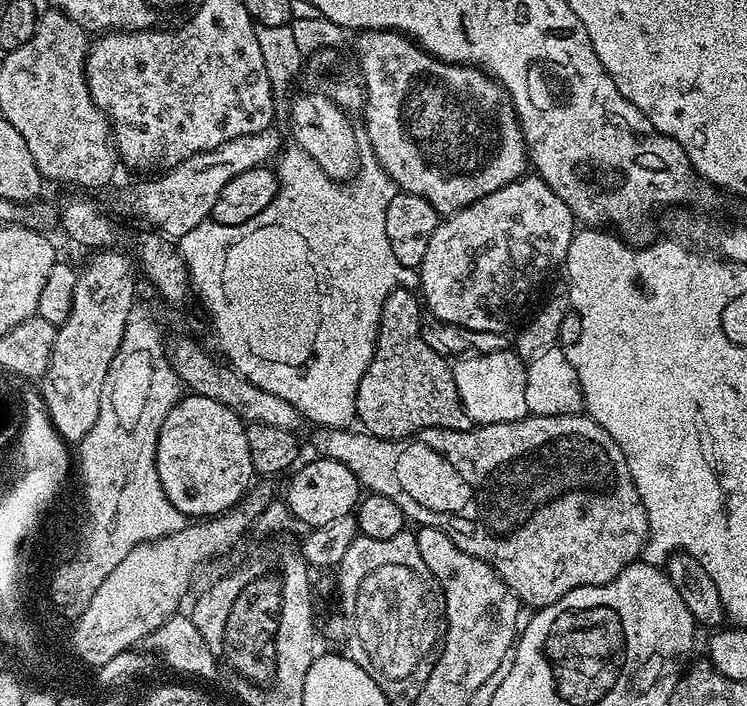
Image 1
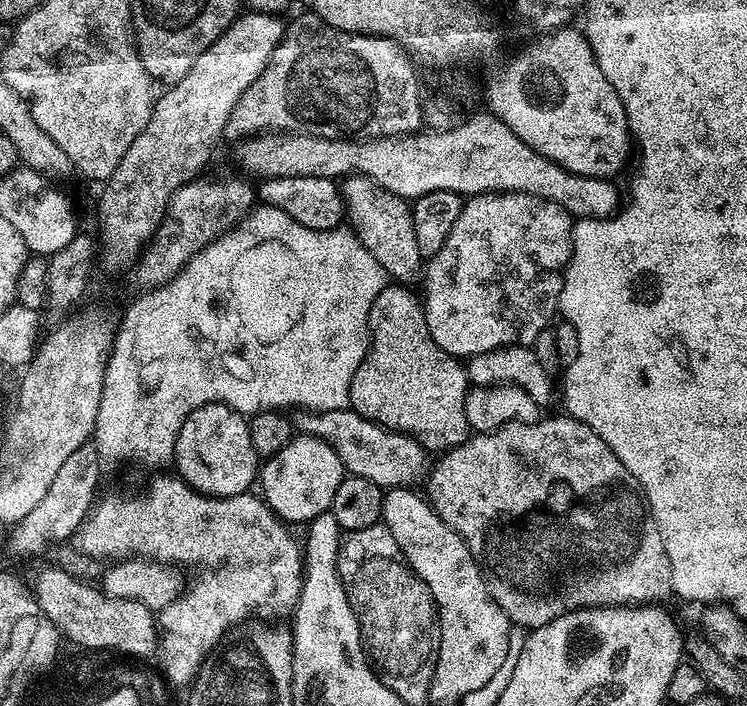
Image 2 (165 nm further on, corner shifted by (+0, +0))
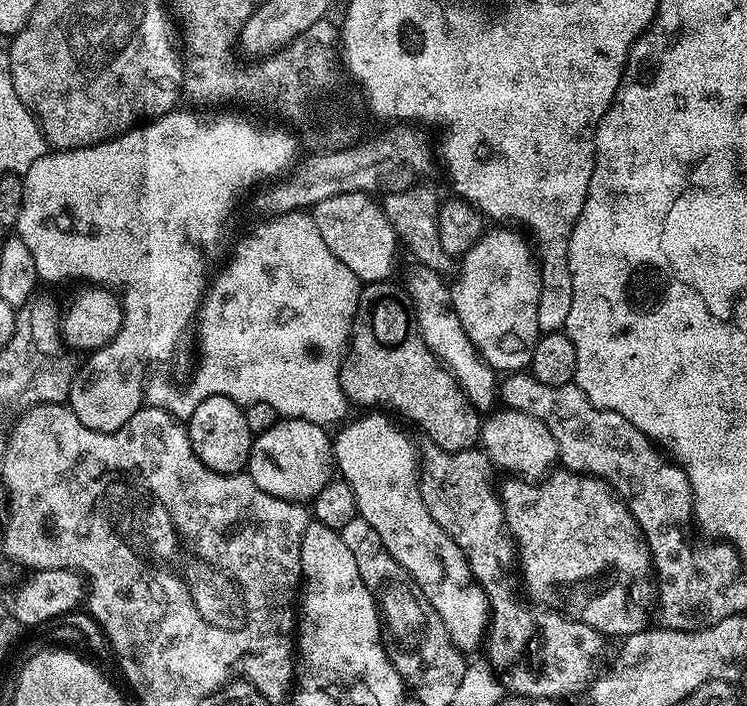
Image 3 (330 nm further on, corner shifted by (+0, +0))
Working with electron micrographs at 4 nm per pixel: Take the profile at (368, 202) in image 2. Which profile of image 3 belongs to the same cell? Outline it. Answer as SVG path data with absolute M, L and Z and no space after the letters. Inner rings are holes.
M416 266L408 276L406 291L412 299L412 311L416 321L416 329L422 334L422 342L426 342L441 364L451 372L455 380L460 383L460 389L477 410L491 409L498 400L498 372L492 368L487 359L481 357L480 352L470 342L466 330L462 330L462 322L458 322L458 314L452 308L452 290L441 273L432 268Z

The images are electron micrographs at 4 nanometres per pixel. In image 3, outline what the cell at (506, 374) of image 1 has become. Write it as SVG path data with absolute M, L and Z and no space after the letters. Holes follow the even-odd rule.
M501 407L492 417L480 425L479 447L497 469L506 468L508 473L524 478L540 478L557 463L560 451L554 442L554 434L538 418L513 408Z

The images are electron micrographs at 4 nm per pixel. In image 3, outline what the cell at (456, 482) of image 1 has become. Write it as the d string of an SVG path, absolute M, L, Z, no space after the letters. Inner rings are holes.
M553 471L551 474L545 475L539 482L529 482L524 478L508 478L510 480L505 482L504 489L501 487L498 492L504 505L504 522L507 531L510 533L511 539L512 536L516 539L516 548L520 551L520 572L524 575L524 588L528 591L529 598L533 600L531 603L533 605L541 604L544 608L553 608L551 610L553 613L570 620L582 622L594 629L595 632L599 632L608 638L611 638L611 636L623 638L635 632L641 632L643 628L649 627L651 620L648 619L651 618L652 612L654 616L654 605L658 600L658 588L654 583L652 551L648 549L643 530L634 518L634 514L628 509L628 505L600 477L583 472L559 471Z

